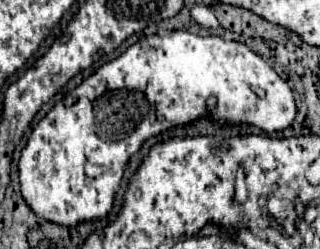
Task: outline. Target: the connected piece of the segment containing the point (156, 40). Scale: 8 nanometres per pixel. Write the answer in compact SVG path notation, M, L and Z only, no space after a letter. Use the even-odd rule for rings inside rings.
M172 31L168 35L152 35L152 37L142 37L140 41L136 41L132 47L128 47L118 59L102 65L94 75L90 75L82 85L78 85L72 95L68 95L64 101L58 101L50 111L48 115L34 127L30 139L28 139L28 145L24 147L22 155L20 155L20 187L22 187L22 197L24 201L30 205L30 209L44 217L46 221L52 221L56 225L64 225L64 227L72 227L72 225L78 225L82 221L96 221L96 219L104 219L110 209L112 209L112 203L114 203L114 197L116 197L116 191L120 187L120 181L122 181L122 175L126 171L126 165L130 161L132 155L136 155L142 147L142 143L150 137L156 137L160 135L162 131L168 131L168 129L174 129L174 127L184 127L184 125L190 125L202 117L210 117L216 125L242 125L242 123L248 123L252 127L258 127L266 133L276 133L276 131L284 131L286 127L290 127L290 123L294 121L296 117L296 105L294 105L294 95L292 95L292 89L280 79L280 75L262 59L258 57L256 53L252 53L244 43L238 43L238 41L224 41L222 37L214 37L214 35L208 35L208 37L200 37L200 35L192 35L188 31ZM208 97L216 97L216 107L206 113L206 99ZM86 165L96 165L102 169L102 175L96 175L96 177L88 177L86 175Z

